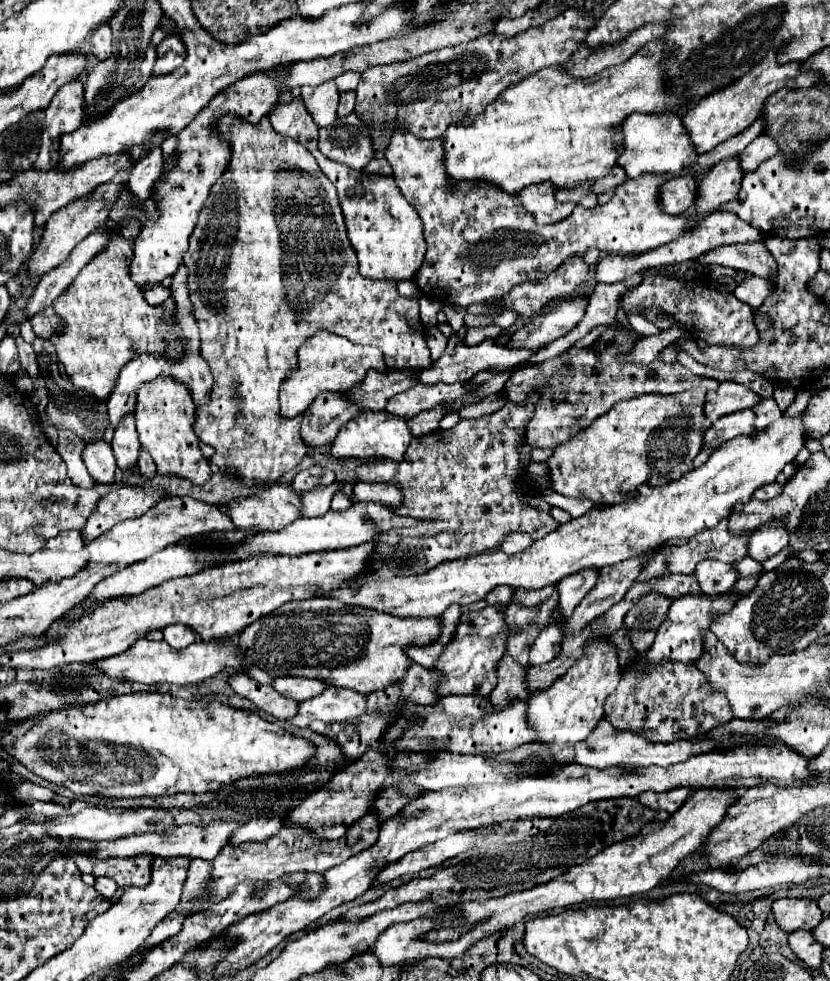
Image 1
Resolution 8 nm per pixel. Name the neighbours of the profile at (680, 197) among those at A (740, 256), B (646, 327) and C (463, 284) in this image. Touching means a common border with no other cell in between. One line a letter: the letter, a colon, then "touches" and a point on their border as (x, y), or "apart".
A: apart
B: apart
C: touches (663, 207)

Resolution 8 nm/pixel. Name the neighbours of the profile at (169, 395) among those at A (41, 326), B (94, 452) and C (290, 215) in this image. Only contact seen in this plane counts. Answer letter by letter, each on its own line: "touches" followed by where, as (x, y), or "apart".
A: apart
B: apart
C: touches (193, 425)

